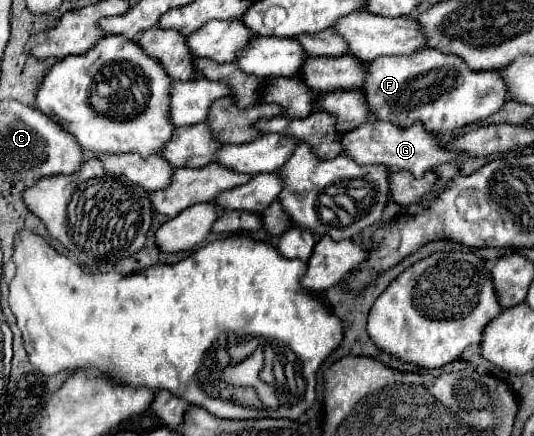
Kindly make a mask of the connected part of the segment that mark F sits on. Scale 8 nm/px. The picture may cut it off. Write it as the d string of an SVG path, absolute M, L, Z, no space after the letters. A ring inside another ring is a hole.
M437 49L419 51L419 55L409 57L391 55L371 61L363 91L375 119L391 121L401 127L421 121L431 133L453 131L469 123L483 121L511 101L507 81L499 69L473 71L459 55Z

